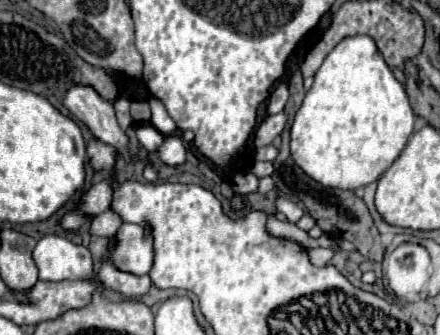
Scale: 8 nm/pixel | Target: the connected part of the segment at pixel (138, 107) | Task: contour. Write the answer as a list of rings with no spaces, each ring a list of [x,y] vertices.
[[[132,102],[130,114],[132,114],[134,122],[138,122],[138,124],[148,124],[150,122],[150,106],[146,102]]]

